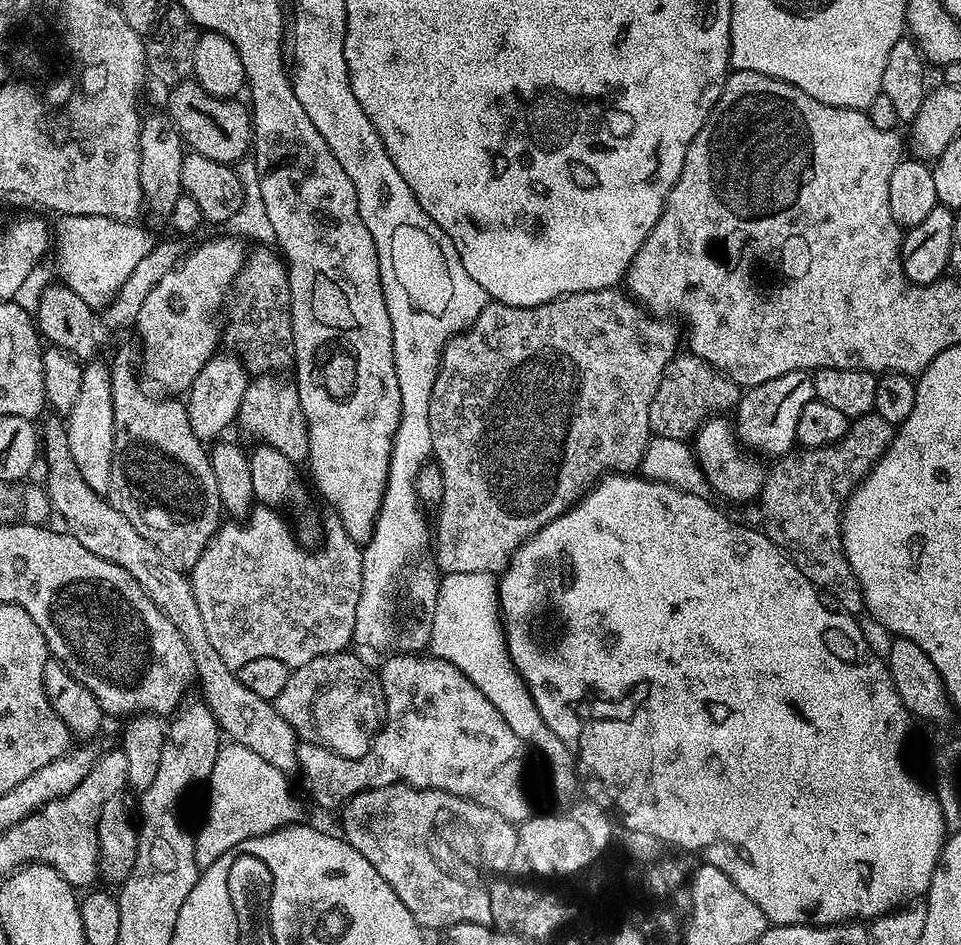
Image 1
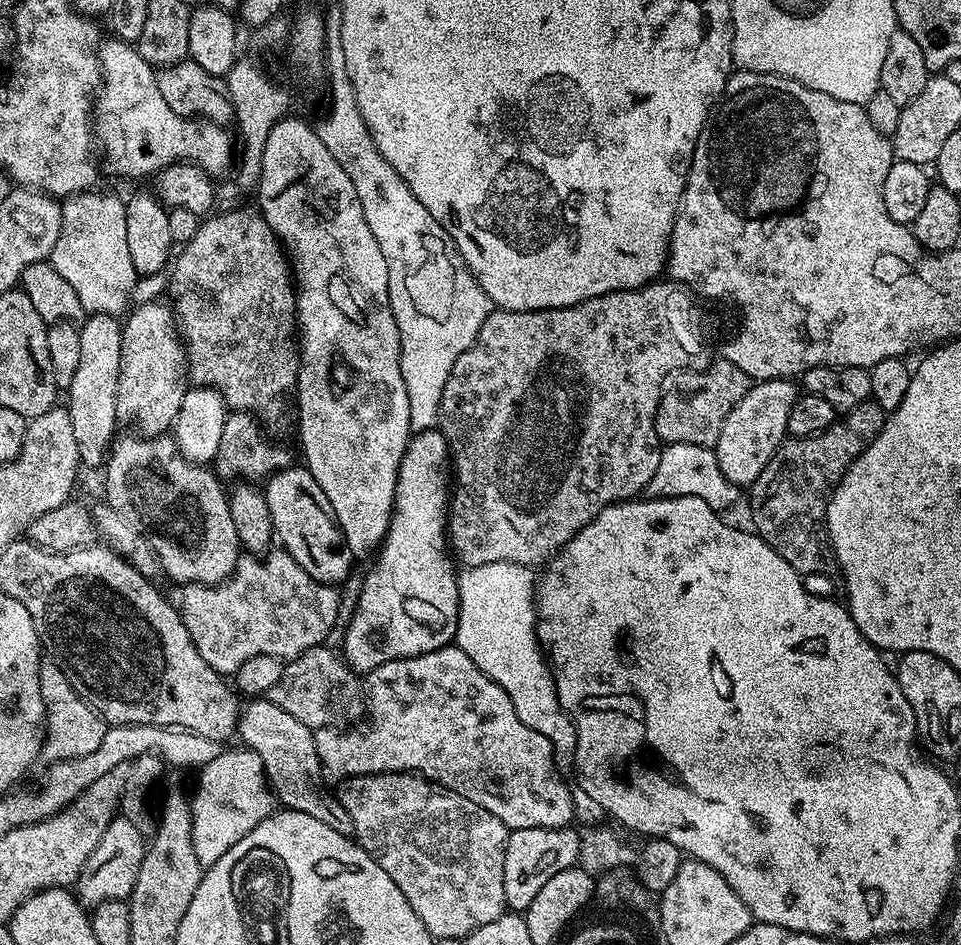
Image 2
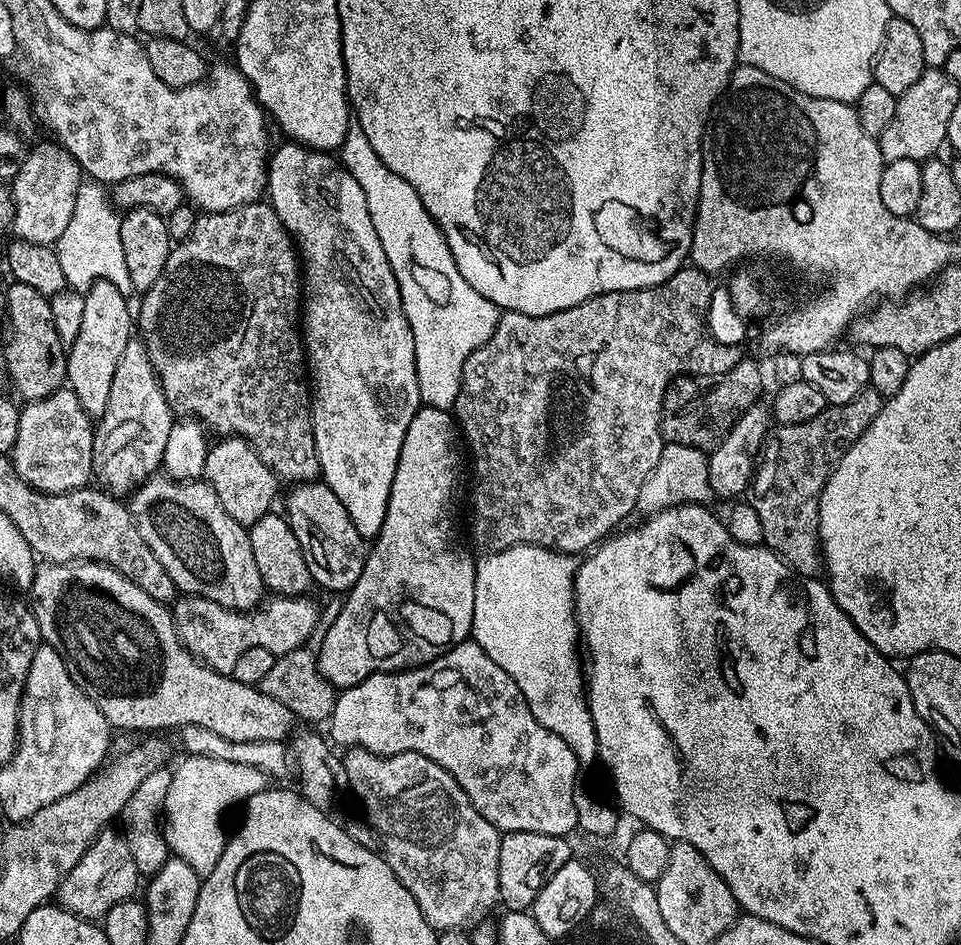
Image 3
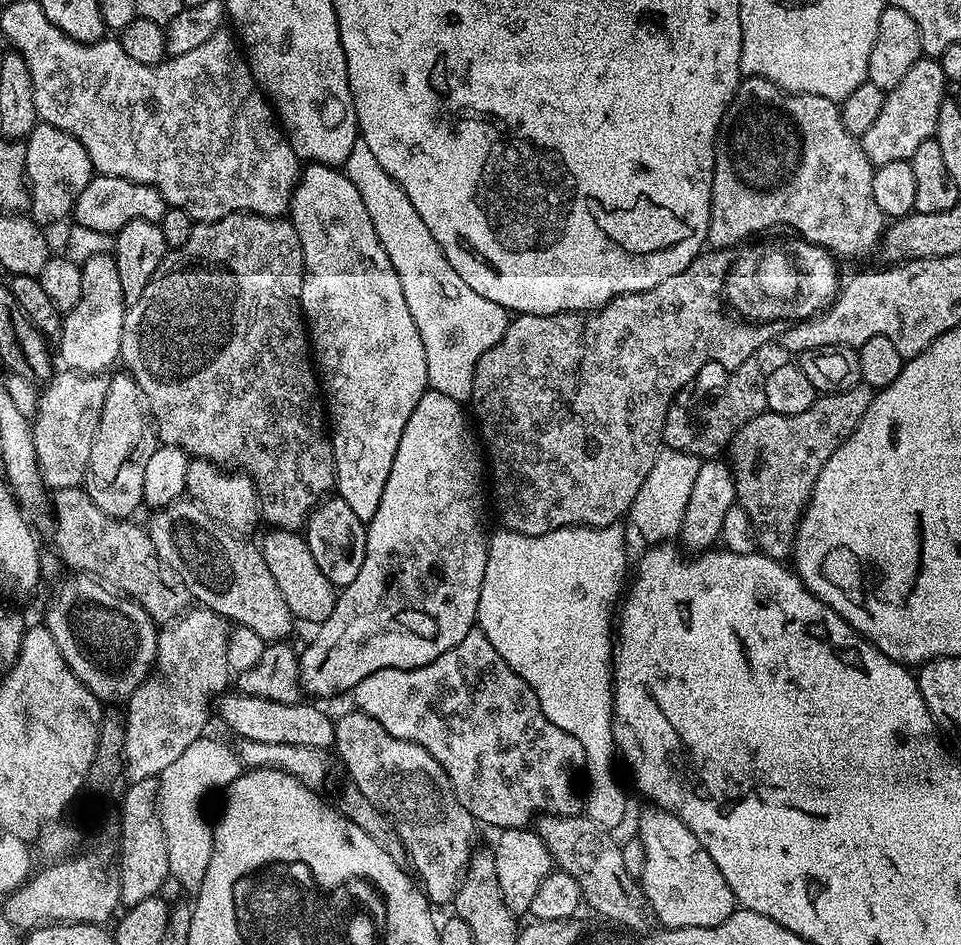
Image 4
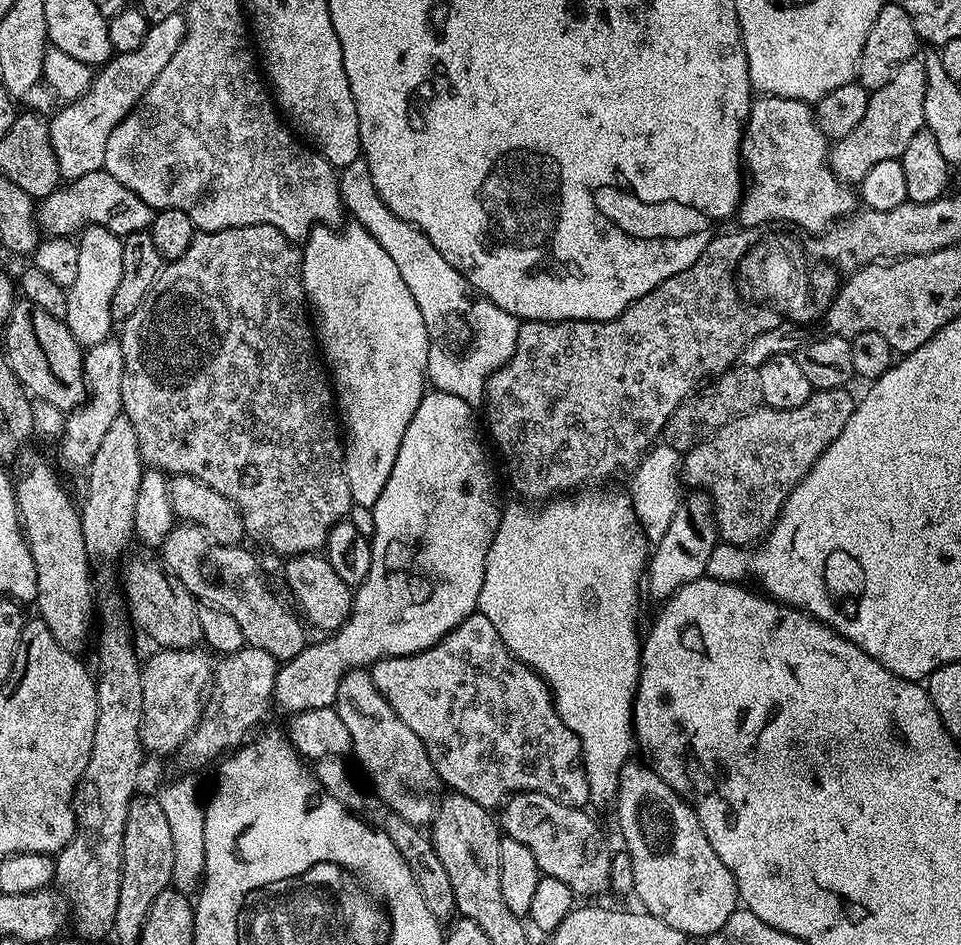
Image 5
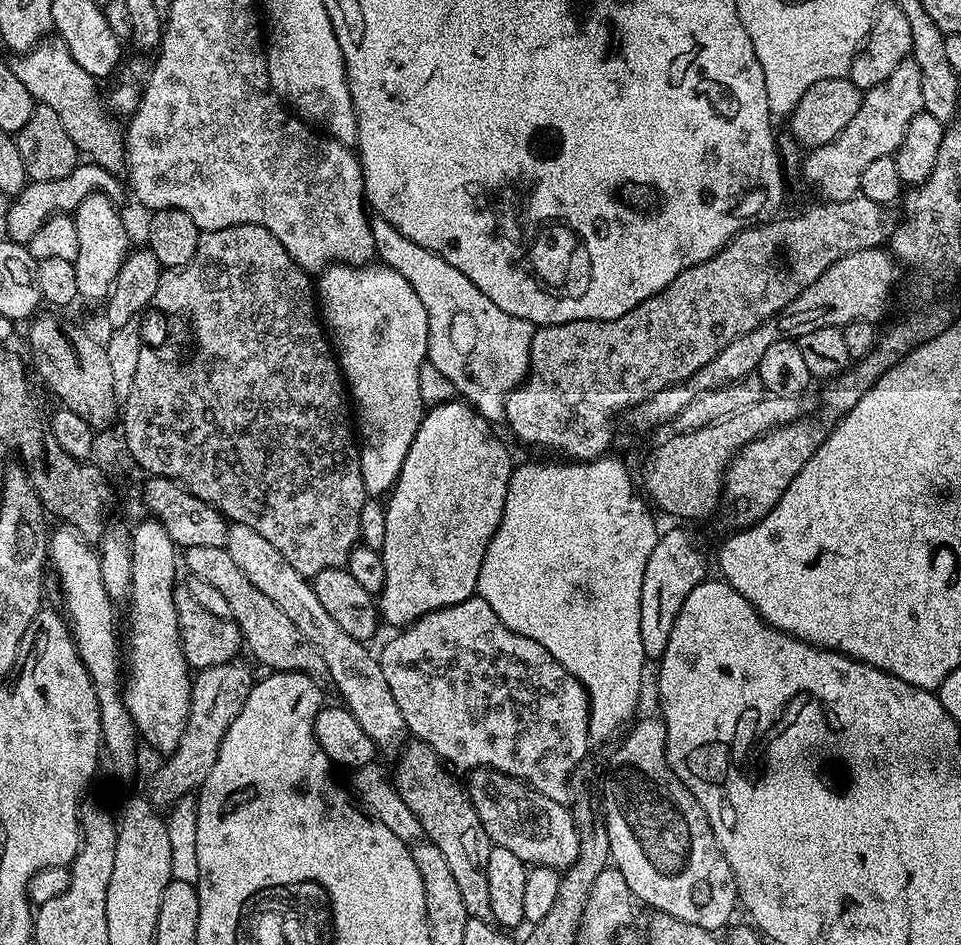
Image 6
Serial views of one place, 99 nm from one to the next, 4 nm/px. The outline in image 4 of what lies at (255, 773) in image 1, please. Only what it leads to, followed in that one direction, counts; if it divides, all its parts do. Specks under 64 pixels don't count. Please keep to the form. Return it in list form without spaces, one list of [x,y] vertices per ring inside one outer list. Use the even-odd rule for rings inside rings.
[[[205,734],[199,740],[194,741],[185,752],[173,762],[171,766],[166,766],[158,778],[158,798],[156,808],[160,811],[160,821],[162,822],[162,834],[166,834],[166,854],[168,855],[168,874],[173,881],[177,880],[189,894],[200,891],[202,878],[206,878],[206,870],[210,866],[210,854],[212,853],[212,833],[213,825],[208,824],[204,817],[204,795],[211,788],[227,789],[229,784],[242,775],[242,765],[240,763],[240,753],[235,747],[223,744],[220,740],[211,740],[211,735]]]

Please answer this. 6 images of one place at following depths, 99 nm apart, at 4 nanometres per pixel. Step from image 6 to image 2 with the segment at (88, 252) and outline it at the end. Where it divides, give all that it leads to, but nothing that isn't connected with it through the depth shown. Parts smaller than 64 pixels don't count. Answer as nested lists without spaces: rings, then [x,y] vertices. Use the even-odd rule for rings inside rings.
[[[89,315],[79,325],[82,351],[78,370],[66,389],[66,407],[70,414],[70,423],[74,425],[74,442],[78,442],[80,463],[87,467],[88,464],[92,468],[99,464],[101,467],[105,463],[117,435],[116,395],[122,350],[121,327],[121,321],[115,315]]]

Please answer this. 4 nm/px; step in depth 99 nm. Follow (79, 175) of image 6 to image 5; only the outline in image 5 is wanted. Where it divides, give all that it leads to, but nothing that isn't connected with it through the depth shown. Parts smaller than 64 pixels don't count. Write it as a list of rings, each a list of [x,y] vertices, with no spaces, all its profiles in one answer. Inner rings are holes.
[[[106,171],[82,174],[82,178],[69,180],[49,196],[39,201],[36,209],[36,223],[45,237],[75,237],[90,226],[102,226],[121,238],[135,232],[151,229],[154,210],[134,190],[126,190],[118,178]]]

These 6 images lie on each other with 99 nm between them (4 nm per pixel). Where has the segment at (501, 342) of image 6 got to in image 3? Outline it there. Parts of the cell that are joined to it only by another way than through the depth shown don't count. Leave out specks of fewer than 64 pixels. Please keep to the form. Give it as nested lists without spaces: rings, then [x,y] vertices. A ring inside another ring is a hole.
[[[349,123],[346,138],[338,149],[338,159],[354,182],[362,186],[362,194],[366,194],[370,222],[374,222],[378,242],[382,242],[382,250],[386,250],[386,258],[400,287],[406,322],[410,322],[410,334],[414,334],[421,405],[451,409],[458,398],[466,358],[470,358],[470,354],[494,334],[501,309],[490,302],[490,298],[482,298],[482,294],[462,278],[454,254],[450,254],[442,230],[426,206],[422,206],[418,190],[414,190],[406,178],[398,178],[398,174],[374,154],[374,146],[370,146],[359,124]]]

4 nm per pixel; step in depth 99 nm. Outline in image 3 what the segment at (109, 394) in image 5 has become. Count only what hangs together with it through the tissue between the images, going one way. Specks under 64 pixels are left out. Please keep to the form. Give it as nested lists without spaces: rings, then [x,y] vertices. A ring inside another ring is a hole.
[[[59,388],[54,394],[25,403],[20,408],[18,438],[10,453],[12,466],[37,492],[69,492],[83,488],[93,479],[93,431],[93,417],[89,416],[80,399],[71,388]]]

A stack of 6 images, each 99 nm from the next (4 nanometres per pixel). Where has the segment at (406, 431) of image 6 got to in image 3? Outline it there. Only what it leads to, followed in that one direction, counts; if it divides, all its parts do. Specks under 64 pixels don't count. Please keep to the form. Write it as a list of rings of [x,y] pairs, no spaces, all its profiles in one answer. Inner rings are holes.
[[[295,142],[284,143],[288,144],[282,145],[277,152],[275,149],[270,156],[266,200],[278,214],[282,226],[286,226],[286,230],[292,235],[292,243],[296,245],[299,259],[303,261],[302,343],[306,353],[306,372],[310,377],[312,429],[314,446],[320,463],[320,476],[323,483],[327,484],[330,490],[334,490],[334,494],[338,494],[338,502],[346,506],[346,514],[350,514],[350,522],[354,522],[354,530],[358,530],[358,534],[362,537],[374,538],[382,530],[382,522],[386,518],[386,506],[390,498],[402,442],[406,438],[406,430],[410,430],[410,422],[422,406],[414,358],[414,334],[410,334],[410,322],[406,322],[400,287],[394,278],[394,270],[386,258],[386,250],[382,250],[382,242],[378,242],[374,222],[370,222],[370,210],[366,210],[366,194],[362,194],[362,186],[354,182],[352,175],[344,169],[335,155],[318,152],[315,148],[305,148],[304,145]]]

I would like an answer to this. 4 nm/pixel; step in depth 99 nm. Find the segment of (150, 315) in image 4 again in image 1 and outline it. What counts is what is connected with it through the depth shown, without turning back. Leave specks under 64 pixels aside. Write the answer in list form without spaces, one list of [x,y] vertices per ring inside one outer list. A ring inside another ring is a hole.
[[[260,246],[256,250],[257,252],[249,251],[247,253],[245,262],[241,265],[240,272],[236,275],[236,281],[230,289],[230,299],[226,304],[228,321],[224,324],[224,332],[222,328],[222,340],[223,343],[224,340],[228,343],[227,351],[235,354],[240,363],[244,365],[245,372],[272,374],[280,370],[276,368],[291,369],[296,362],[294,330],[292,329],[292,295],[285,261],[267,247]]]

